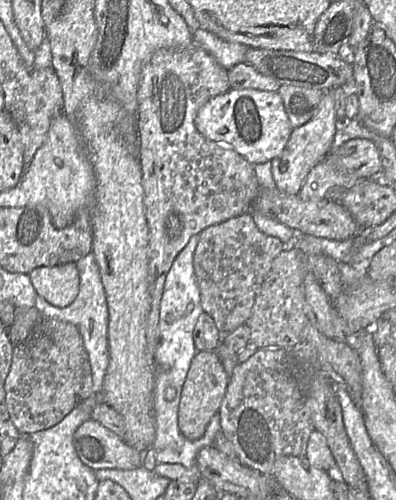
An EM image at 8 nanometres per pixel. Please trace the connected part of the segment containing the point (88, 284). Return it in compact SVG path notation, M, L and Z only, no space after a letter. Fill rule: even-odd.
M92 252L76 262L80 276L79 293L76 299L66 307L56 307L37 294L35 307L42 317L56 319L74 324L83 338L84 347L88 353L91 366L93 387L92 394L101 395L104 377L109 364L108 351L108 307L105 290L101 281L98 265Z

